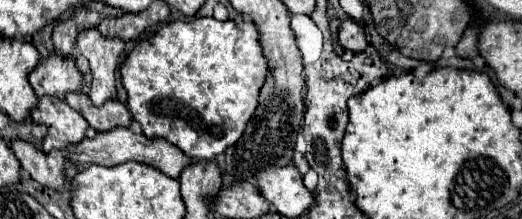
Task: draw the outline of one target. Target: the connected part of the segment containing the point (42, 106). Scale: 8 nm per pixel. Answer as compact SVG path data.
M46 96L44 100L38 100L30 116L36 124L48 126L48 134L42 140L44 152L50 152L52 148L64 150L68 144L76 144L86 136L88 122L62 98Z

